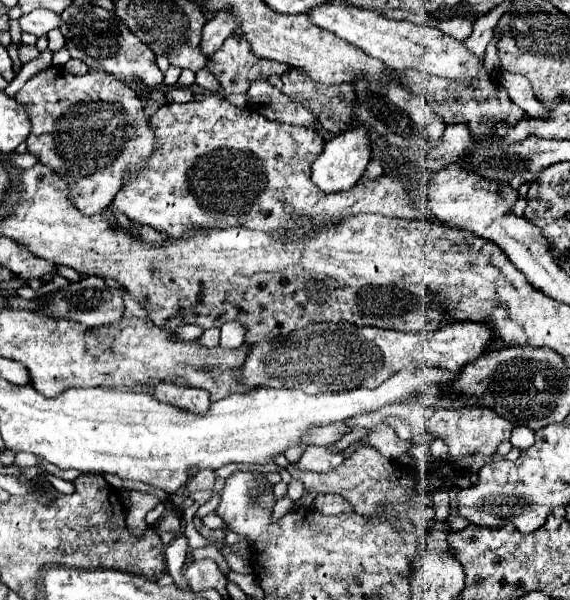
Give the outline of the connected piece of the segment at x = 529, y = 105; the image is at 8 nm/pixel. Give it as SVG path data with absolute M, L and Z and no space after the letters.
M503 71L503 73L499 75L499 83L507 89L511 101L517 103L521 109L525 109L527 115L545 117L545 113L549 111L541 101L535 99L535 95L533 95L533 91L531 91L531 83L529 83L523 75L515 75L515 73Z

